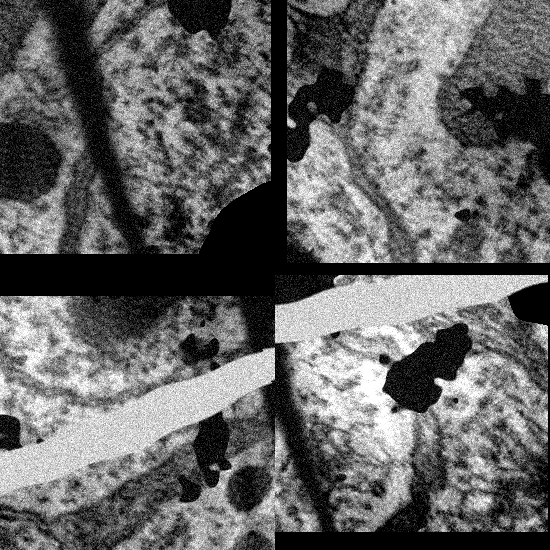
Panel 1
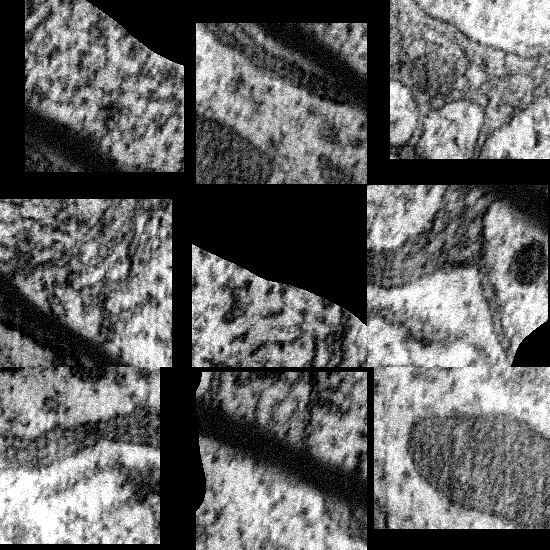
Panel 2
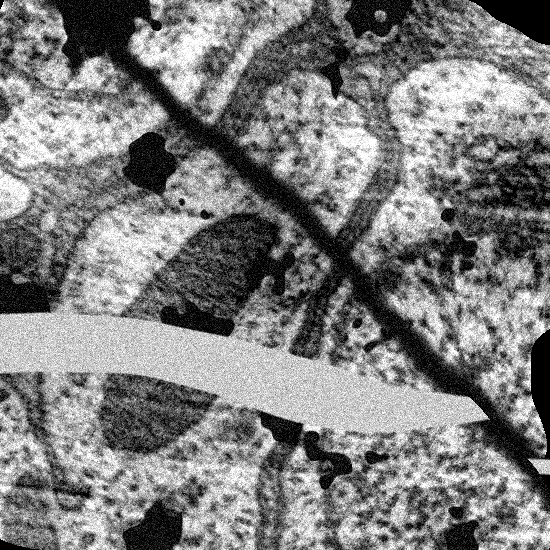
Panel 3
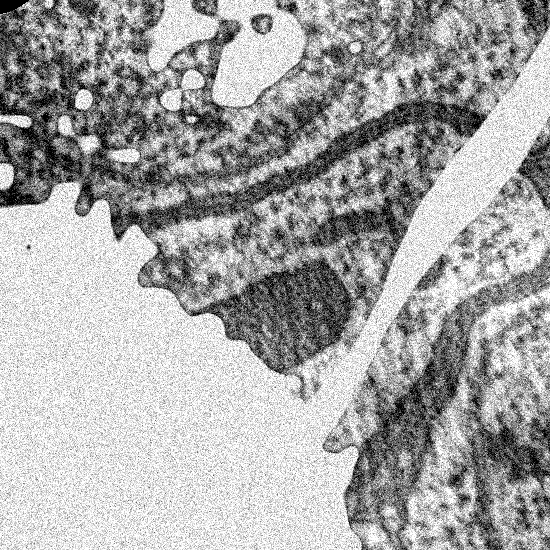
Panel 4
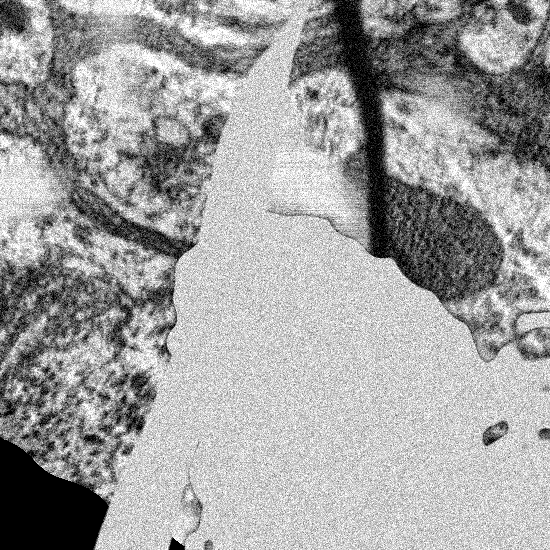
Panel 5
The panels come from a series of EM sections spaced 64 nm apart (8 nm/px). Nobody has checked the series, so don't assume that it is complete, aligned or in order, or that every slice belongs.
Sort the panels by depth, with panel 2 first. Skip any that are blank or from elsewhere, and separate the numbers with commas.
2, 3, 4, 5, 1

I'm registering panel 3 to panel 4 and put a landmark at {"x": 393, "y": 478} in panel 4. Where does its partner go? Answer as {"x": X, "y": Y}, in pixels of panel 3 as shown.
{"x": 78, "y": 176}

